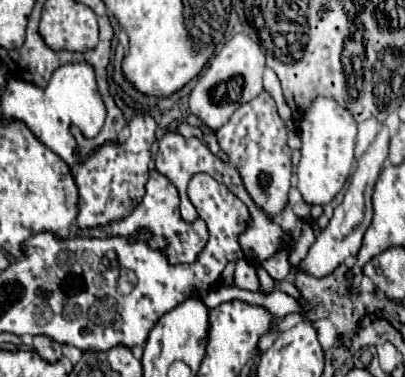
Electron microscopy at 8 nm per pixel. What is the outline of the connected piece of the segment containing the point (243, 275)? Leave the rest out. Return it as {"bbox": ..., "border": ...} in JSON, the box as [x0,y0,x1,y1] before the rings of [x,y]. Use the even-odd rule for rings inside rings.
{"bbox":[234,259,260,292],"border":[[[246,259],[236,263],[236,273],[234,273],[234,286],[239,289],[257,292],[260,288],[256,267],[250,265]]]}

